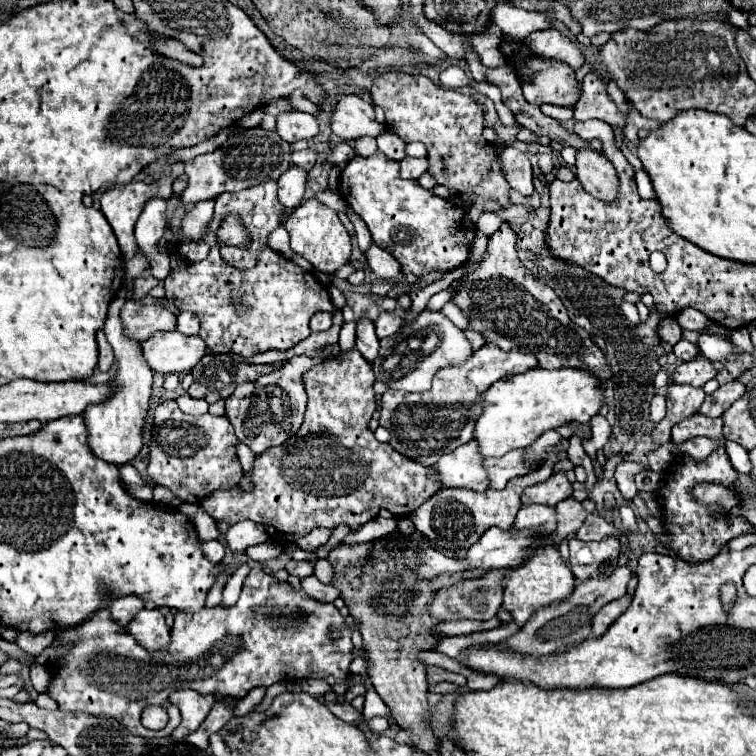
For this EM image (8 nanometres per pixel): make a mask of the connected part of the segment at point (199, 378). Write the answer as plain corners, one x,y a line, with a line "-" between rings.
207,354
191,370
193,384
187,390
191,398
203,398
209,404
225,400
231,396
237,384
245,380
255,380
263,374
273,372
277,366
249,366
231,354

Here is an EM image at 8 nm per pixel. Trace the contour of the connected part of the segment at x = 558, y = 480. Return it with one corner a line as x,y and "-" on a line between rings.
553,472
545,482
527,486
521,500
523,504
547,504
557,506
557,502
569,498
573,492
571,482
563,472

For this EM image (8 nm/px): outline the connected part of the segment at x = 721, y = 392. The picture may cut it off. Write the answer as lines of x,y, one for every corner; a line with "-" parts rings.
739,380
727,382
727,384
719,386
713,394
707,394
707,398
705,398
703,406
699,408
699,412
705,414
705,416
711,416
711,418
721,416
743,394
745,394
745,384
741,384

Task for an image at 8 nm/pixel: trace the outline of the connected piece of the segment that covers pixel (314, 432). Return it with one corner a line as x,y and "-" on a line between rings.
357,350
339,352
337,358
327,358
313,366
305,374
309,404
297,438
255,458
255,490
251,494
241,492
239,486
217,490
201,500
201,506
215,520
229,526
243,520
269,526
273,528
267,530
269,540
283,546
287,546
287,536
297,540
317,526
333,530
339,524
347,524
357,532
381,508
387,508
393,518
411,516
443,484
437,482
433,468
413,462
373,436
367,426
377,408
373,382
371,364

